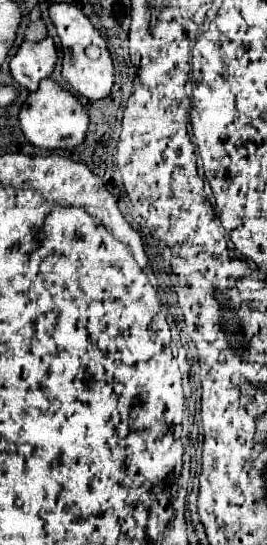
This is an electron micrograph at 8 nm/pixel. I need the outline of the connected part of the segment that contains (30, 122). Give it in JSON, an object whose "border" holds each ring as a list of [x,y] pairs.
{"border":[[[43,79],[37,93],[31,93],[19,113],[21,129],[29,143],[33,143],[39,149],[45,151],[57,151],[57,149],[73,149],[79,147],[85,141],[87,129],[89,129],[89,115],[83,107],[83,103],[67,89],[57,85],[51,79]]]}

